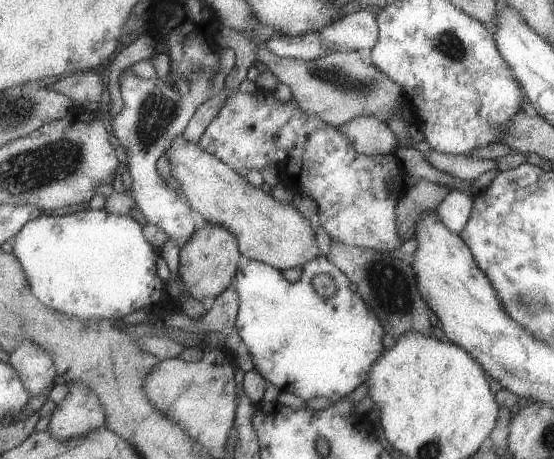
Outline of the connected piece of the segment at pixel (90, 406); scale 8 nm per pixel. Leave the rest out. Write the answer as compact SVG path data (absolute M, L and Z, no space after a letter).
M67 382L67 396L53 410L49 426L53 436L59 440L71 440L103 428L105 424L107 410L101 402L101 396L87 384Z

